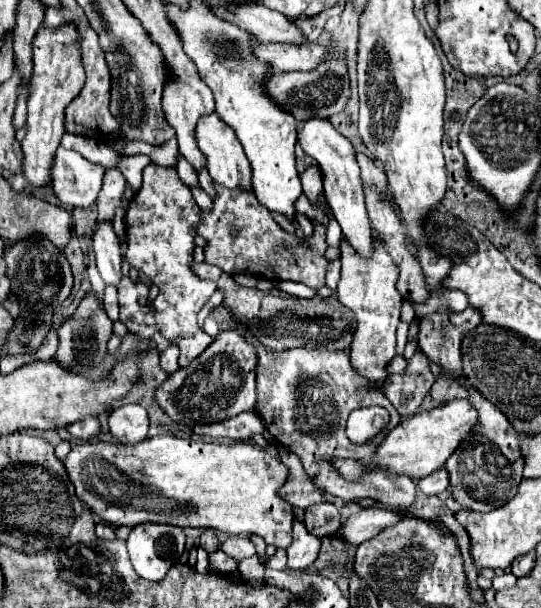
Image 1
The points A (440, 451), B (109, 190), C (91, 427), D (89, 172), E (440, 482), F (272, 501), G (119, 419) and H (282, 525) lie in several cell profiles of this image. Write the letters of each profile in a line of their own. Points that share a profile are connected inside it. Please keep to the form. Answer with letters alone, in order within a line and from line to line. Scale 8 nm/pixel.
A
B
C
D
E
F H
G

